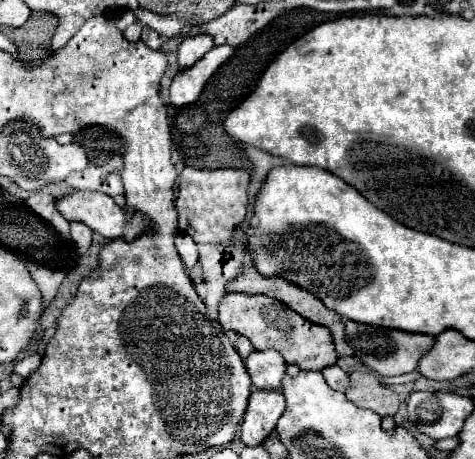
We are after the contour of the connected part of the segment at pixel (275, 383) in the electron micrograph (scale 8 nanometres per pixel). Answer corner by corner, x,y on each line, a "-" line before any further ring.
273,349
249,353
245,367
257,389
281,389
281,379
285,375
285,359
281,353

